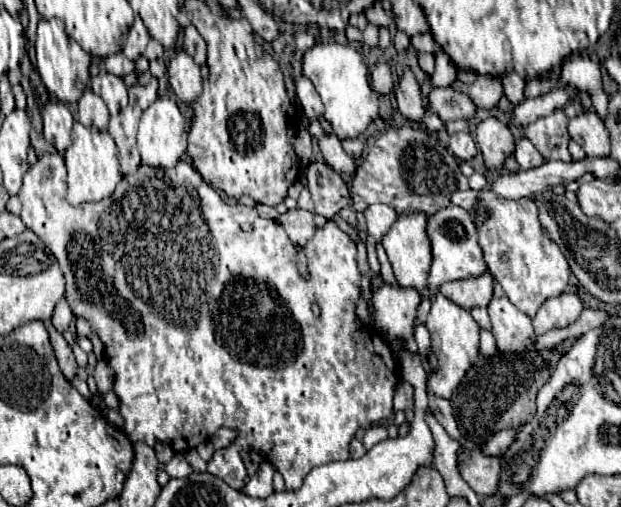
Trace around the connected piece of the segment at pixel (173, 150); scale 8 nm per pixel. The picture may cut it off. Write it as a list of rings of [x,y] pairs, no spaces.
[[[159,97],[155,103],[151,103],[139,121],[139,133],[137,133],[137,145],[141,153],[141,163],[151,167],[175,167],[175,163],[181,159],[187,147],[187,123],[171,97]]]

